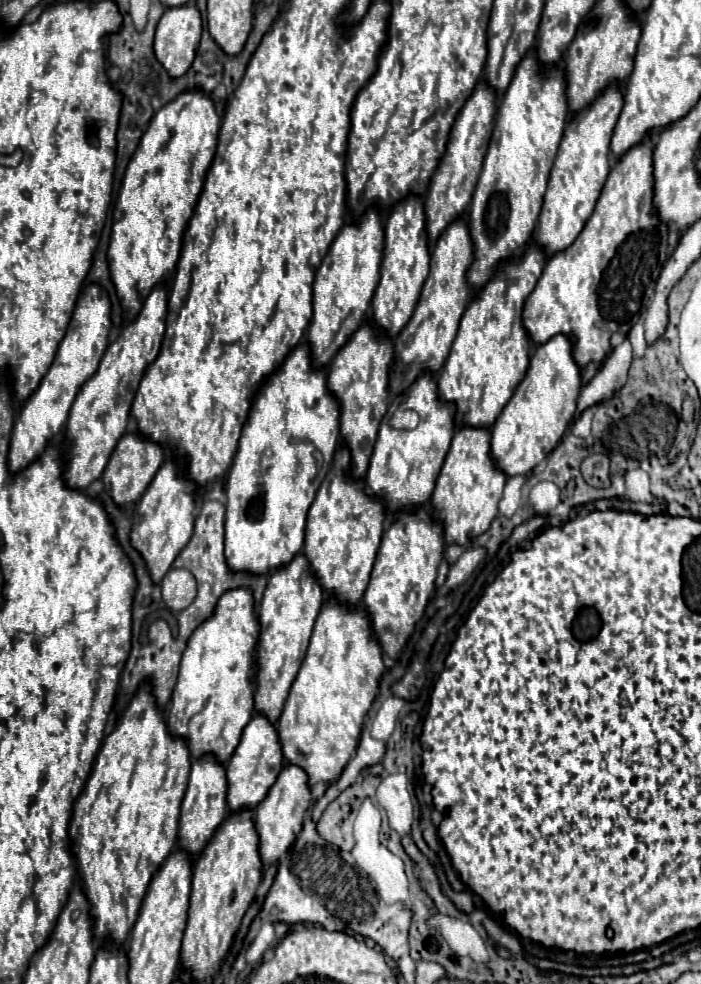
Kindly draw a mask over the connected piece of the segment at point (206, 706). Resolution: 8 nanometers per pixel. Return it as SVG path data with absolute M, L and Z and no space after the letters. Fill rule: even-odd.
M250 590L226 592L212 618L202 622L188 640L182 656L178 682L166 712L168 732L182 738L192 758L212 754L216 762L226 764L240 742L244 726L252 720L252 668L258 638L258 620L254 616L254 600Z

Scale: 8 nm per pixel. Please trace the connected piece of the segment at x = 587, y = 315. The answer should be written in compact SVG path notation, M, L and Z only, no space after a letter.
M644 140L642 144L628 150L612 166L602 194L596 202L594 214L586 222L576 242L570 248L548 258L544 272L534 292L526 298L522 312L522 322L528 330L530 340L534 344L546 344L556 334L564 334L572 342L572 356L580 370L584 370L590 362L600 364L612 350L612 336L616 332L622 332L622 336L626 336L628 330L640 320L640 312L654 294L660 270L668 260L668 240L670 230L656 218L652 210L652 142Z

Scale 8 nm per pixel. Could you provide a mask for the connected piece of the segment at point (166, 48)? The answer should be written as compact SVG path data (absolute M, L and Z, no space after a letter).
M188 4L182 8L168 8L164 12L164 16L160 18L158 28L156 28L154 56L162 64L162 68L168 72L170 78L180 78L190 70L192 60L198 50L200 34L202 34L202 18L200 18L200 12L194 4Z

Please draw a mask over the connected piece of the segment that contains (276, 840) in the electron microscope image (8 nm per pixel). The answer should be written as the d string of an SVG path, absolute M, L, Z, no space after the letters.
M284 766L266 800L254 810L254 824L260 838L260 860L262 870L268 870L278 864L280 856L290 850L296 836L302 830L302 816L310 804L310 790L306 784L306 774L298 766Z

